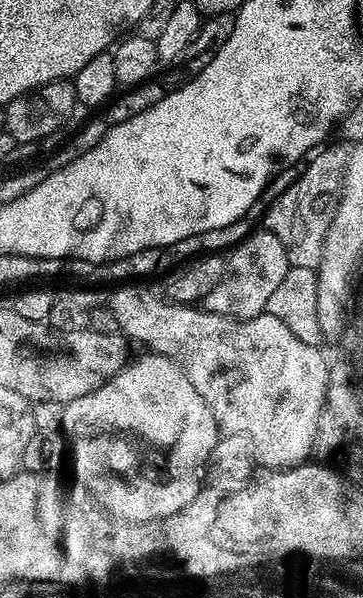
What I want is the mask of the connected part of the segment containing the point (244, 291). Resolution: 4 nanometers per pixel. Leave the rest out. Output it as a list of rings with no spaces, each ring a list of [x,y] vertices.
[[[266,228],[257,229],[231,248],[226,258],[224,279],[210,296],[204,298],[203,309],[227,318],[253,318],[263,314],[270,304],[270,295],[278,289],[278,283],[286,277],[288,268],[286,248],[282,248],[278,236]]]

